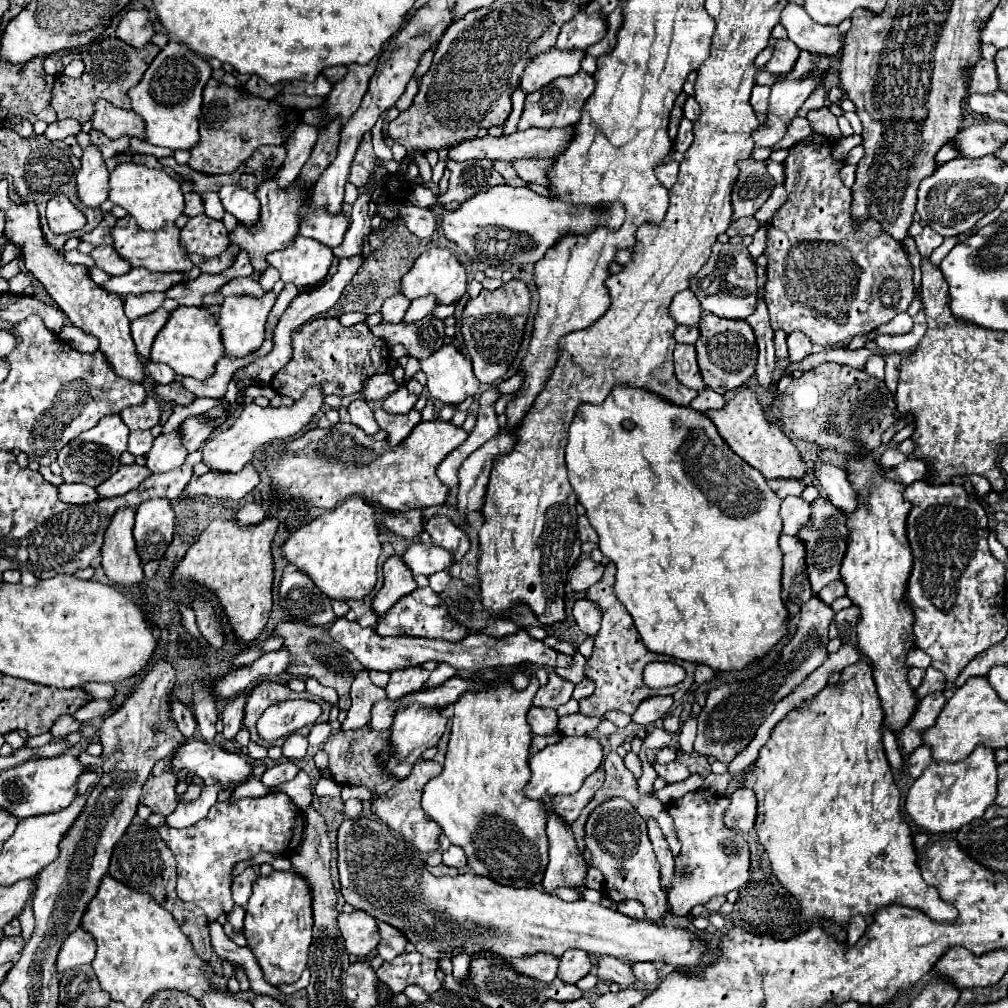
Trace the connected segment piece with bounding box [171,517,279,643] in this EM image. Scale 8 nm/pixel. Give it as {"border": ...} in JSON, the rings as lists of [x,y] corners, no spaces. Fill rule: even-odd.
{"border":[[[265,517],[257,525],[239,525],[233,519],[215,519],[199,535],[199,541],[187,551],[171,579],[173,585],[195,581],[211,589],[221,601],[237,639],[243,643],[259,637],[269,621],[273,605],[271,545],[277,527],[277,517]]]}

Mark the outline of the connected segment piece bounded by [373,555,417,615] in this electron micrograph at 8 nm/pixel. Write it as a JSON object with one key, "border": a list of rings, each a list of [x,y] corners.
{"border":[[[391,555],[383,565],[383,587],[373,599],[373,609],[377,615],[383,615],[389,607],[393,607],[401,597],[409,595],[409,591],[417,589],[411,569],[403,563],[401,555]]]}

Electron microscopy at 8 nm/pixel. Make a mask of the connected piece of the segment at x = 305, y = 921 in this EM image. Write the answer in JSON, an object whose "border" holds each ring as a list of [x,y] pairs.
{"border":[[[273,871],[267,877],[259,875],[253,883],[253,895],[245,907],[247,915],[243,935],[271,985],[295,983],[307,967],[307,955],[313,941],[311,905],[311,885],[295,871]]]}

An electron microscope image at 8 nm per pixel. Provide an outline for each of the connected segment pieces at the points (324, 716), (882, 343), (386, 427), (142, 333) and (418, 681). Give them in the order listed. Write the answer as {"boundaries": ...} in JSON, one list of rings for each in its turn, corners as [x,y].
{"boundaries":[[[[261,681],[257,687],[251,689],[251,695],[247,699],[247,707],[245,707],[245,727],[249,729],[251,733],[251,741],[257,743],[257,745],[263,745],[263,747],[271,747],[271,743],[265,743],[259,735],[257,735],[257,729],[255,729],[255,723],[257,719],[263,715],[263,711],[271,705],[277,705],[281,701],[293,701],[293,699],[307,699],[307,701],[315,701],[317,705],[321,705],[321,717],[317,723],[325,723],[329,721],[329,711],[331,711],[331,705],[327,701],[321,701],[319,697],[313,697],[309,695],[307,691],[303,693],[295,693],[291,691],[287,685],[283,683],[277,683],[277,681]]],[[[921,311],[915,317],[915,327],[911,333],[907,335],[877,335],[875,343],[885,351],[885,353],[907,353],[907,349],[915,349],[917,343],[921,341],[921,337],[925,335],[925,313]]],[[[383,409],[375,411],[375,419],[383,431],[389,433],[389,445],[399,445],[417,423],[421,423],[421,413],[411,409],[405,415],[389,415]]],[[[157,309],[155,313],[149,313],[145,317],[139,317],[131,323],[131,335],[133,335],[133,341],[135,341],[135,347],[137,347],[137,353],[147,359],[149,353],[151,353],[151,345],[157,337],[157,333],[165,327],[167,319],[171,317],[171,311],[167,309]]],[[[405,667],[405,669],[397,669],[391,673],[389,683],[385,685],[387,697],[389,699],[399,699],[407,693],[415,693],[423,687],[423,683],[427,681],[429,671],[425,671],[423,667]]]]}

